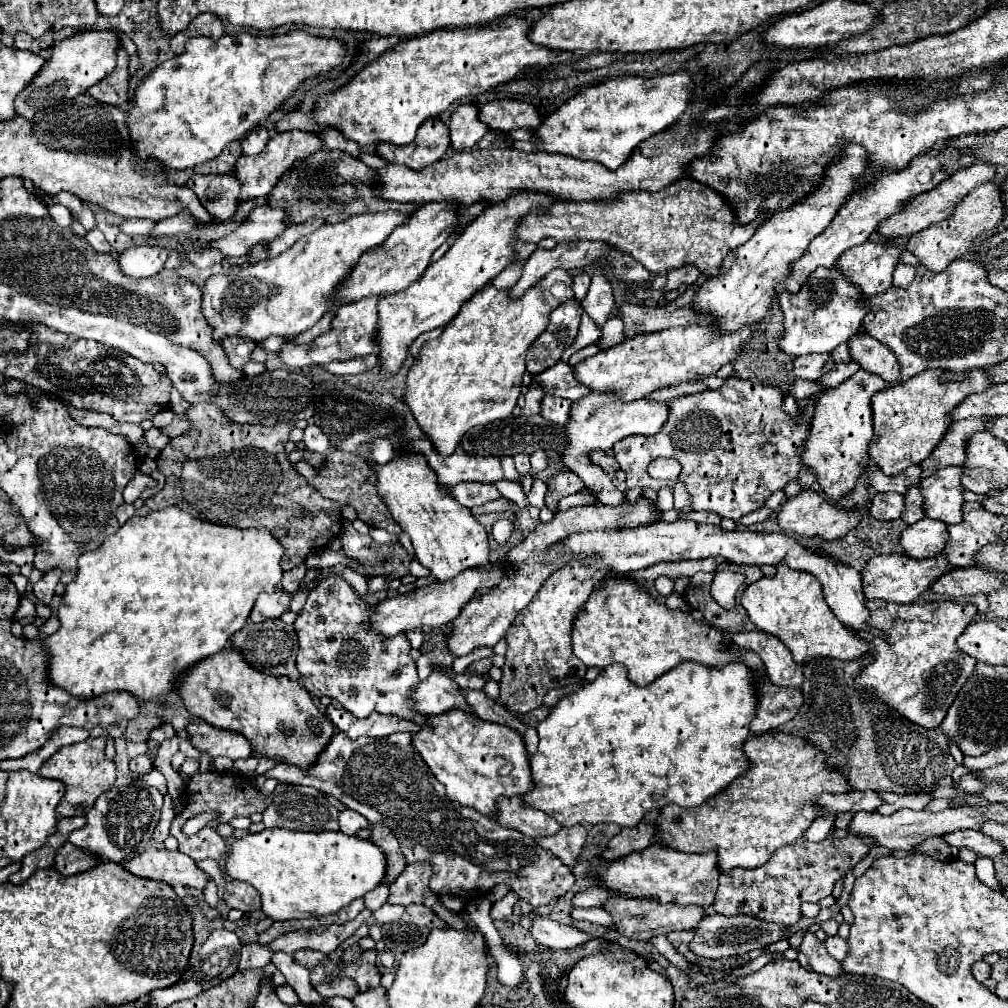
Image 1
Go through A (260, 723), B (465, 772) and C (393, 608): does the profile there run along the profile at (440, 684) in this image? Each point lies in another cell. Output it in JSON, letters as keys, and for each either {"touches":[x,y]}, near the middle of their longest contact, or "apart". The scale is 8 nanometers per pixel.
{"A":"apart","B":{"touches":[449,709]},"C":"apart"}

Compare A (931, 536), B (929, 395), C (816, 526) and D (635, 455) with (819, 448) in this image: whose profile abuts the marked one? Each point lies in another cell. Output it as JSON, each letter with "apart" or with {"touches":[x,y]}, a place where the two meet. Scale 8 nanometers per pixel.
{"A":"apart","B":{"touches":[872,421]},"C":{"touches":[827,497]},"D":{"touches":[805,437]}}

